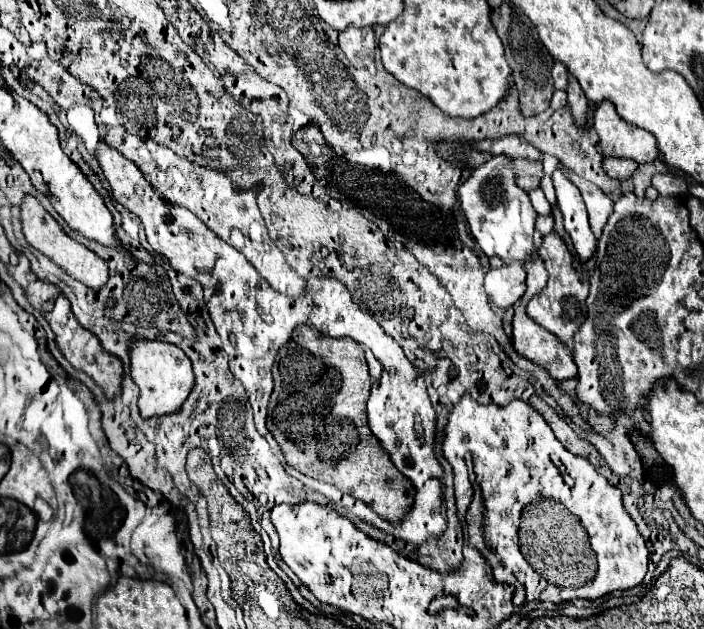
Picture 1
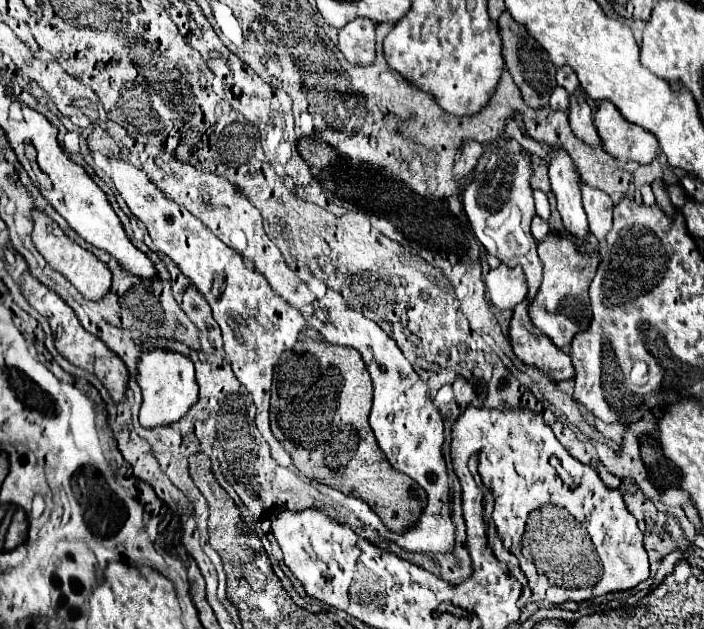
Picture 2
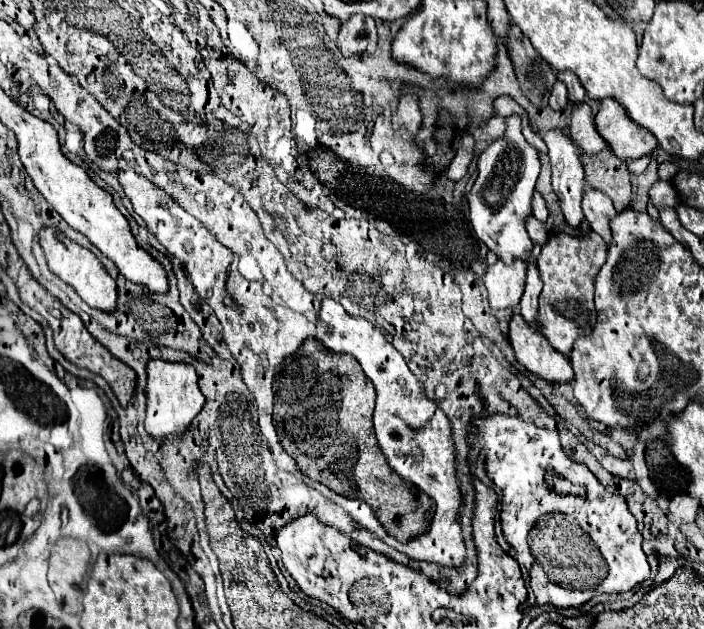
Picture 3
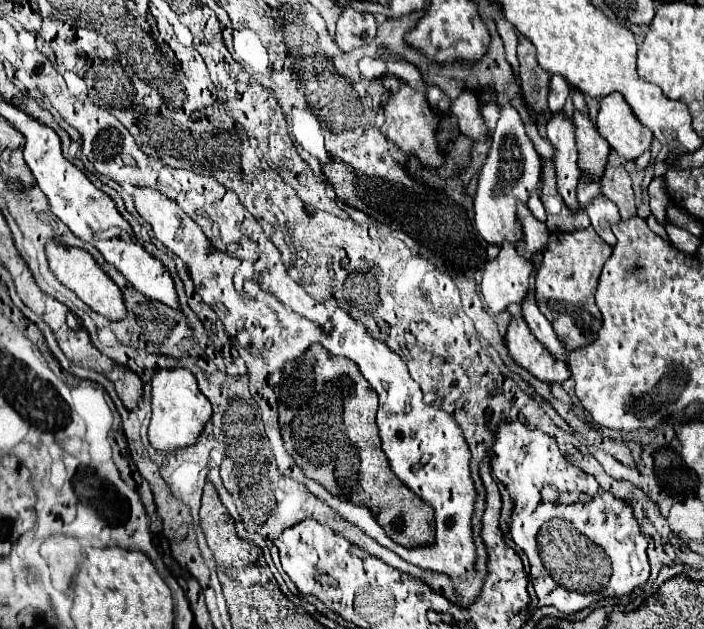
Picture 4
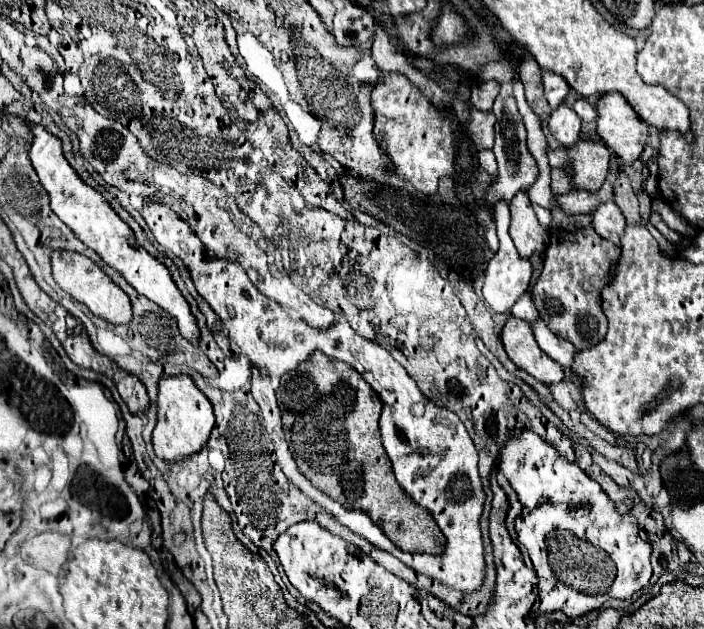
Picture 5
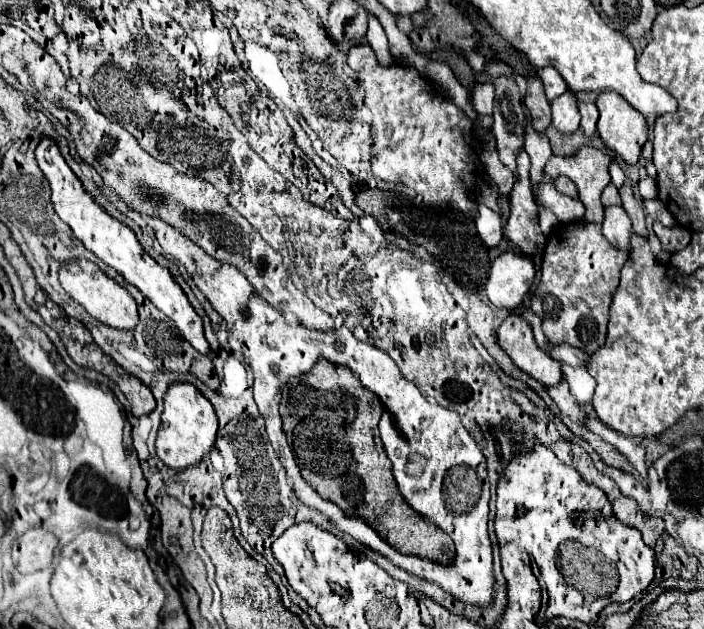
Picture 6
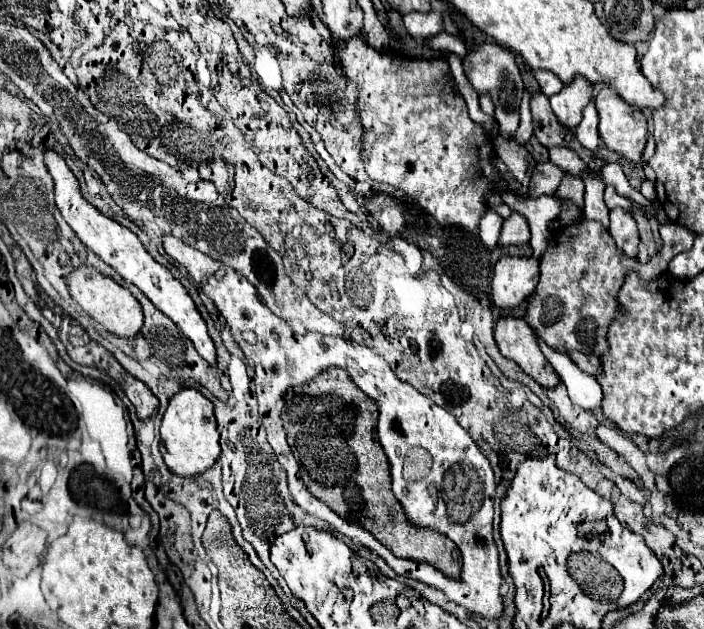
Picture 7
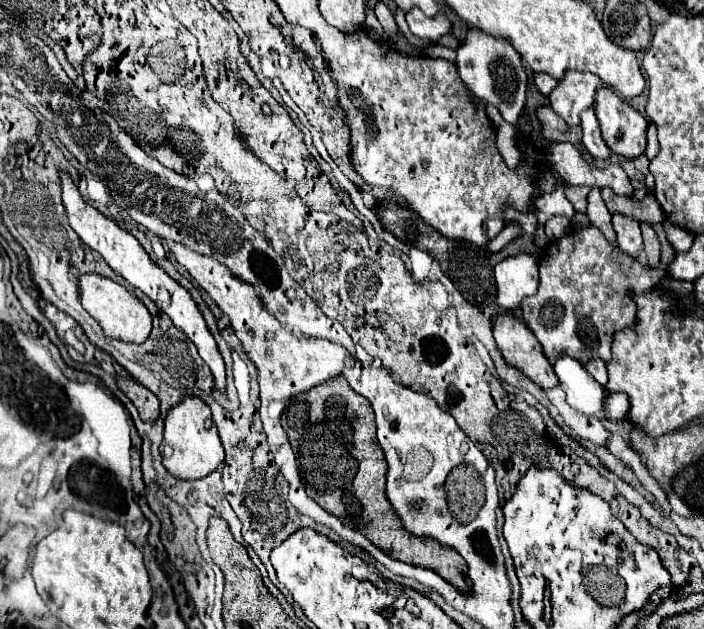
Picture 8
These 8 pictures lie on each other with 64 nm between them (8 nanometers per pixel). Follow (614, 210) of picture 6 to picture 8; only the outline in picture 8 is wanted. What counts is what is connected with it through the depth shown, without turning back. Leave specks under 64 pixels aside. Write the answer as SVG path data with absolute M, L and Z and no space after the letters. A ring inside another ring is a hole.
M614 214L612 216L612 224L618 236L618 246L622 252L626 252L628 256L636 258L642 250L642 232L640 232L640 222L628 216L620 216Z

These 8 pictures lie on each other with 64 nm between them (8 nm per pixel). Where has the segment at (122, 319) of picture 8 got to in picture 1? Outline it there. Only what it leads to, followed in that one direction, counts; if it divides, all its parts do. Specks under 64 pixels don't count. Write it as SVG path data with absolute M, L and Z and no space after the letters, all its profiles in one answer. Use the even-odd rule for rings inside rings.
M26 198L22 202L22 226L24 226L24 236L28 240L28 244L36 250L40 250L44 256L48 256L56 266L60 266L68 276L72 276L74 280L82 282L84 286L92 288L94 292L98 292L110 278L108 274L108 266L102 258L98 258L92 250L88 250L86 246L78 244L74 238L70 238L62 228L60 224L40 206L40 202L36 198Z

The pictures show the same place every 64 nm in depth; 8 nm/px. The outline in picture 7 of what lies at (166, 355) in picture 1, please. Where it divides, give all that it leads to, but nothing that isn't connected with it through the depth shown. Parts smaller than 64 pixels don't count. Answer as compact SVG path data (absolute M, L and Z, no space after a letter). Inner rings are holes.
M188 388L178 392L162 418L160 428L160 452L170 472L178 476L200 476L208 468L212 468L220 458L220 434L216 430L216 420L212 412L212 402L204 398L200 392Z

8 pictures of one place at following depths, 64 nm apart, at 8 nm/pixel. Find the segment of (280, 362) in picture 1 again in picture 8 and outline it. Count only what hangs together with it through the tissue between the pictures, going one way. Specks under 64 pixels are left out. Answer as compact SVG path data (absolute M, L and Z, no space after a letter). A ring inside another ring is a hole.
M334 378L328 384L320 384L292 398L282 414L282 428L296 454L306 494L314 502L340 518L344 526L364 534L390 558L430 568L460 592L468 592L468 566L464 558L454 550L446 550L446 546L440 546L438 542L404 532L396 512L388 506L384 494L386 460L378 446L372 406L366 398L356 394L344 378Z

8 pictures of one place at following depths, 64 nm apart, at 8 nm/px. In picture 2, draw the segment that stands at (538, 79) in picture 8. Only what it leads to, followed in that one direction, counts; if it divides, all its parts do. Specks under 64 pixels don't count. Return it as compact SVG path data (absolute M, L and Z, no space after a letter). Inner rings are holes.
M556 88L550 96L550 108L552 110L568 110L568 102L570 102L570 96L564 88Z

